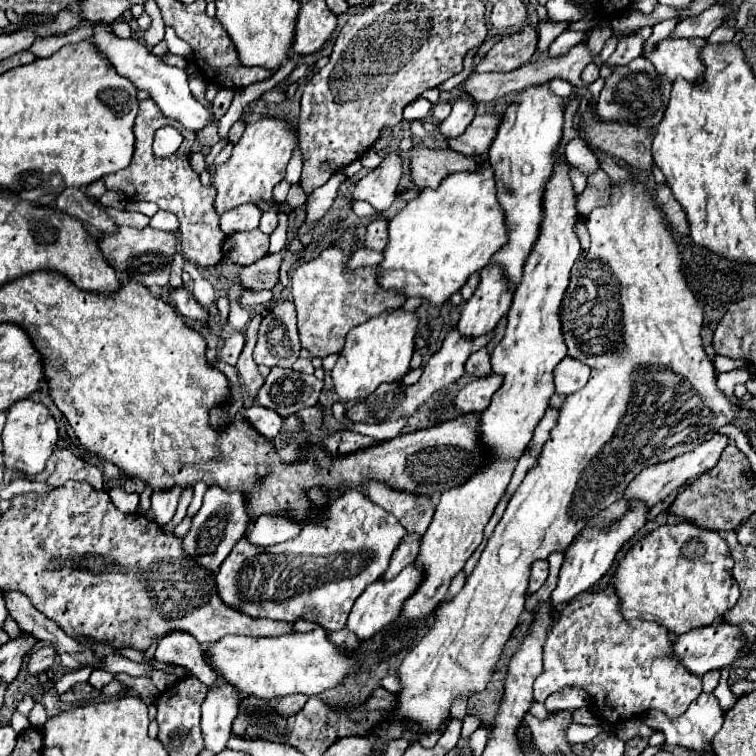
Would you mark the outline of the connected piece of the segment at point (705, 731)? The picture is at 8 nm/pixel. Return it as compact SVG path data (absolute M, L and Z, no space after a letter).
M701 693L677 719L667 719L663 713L647 713L643 721L663 731L665 743L711 753L711 739L723 725L723 711L713 693Z

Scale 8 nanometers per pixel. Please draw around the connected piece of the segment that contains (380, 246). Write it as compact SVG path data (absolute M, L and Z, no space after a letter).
M379 217L367 225L363 247L373 251L383 251L385 245L387 245L387 219Z

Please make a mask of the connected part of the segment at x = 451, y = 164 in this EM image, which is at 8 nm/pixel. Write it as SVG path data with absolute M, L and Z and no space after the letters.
M429 147L411 149L411 177L419 189L439 187L443 177L451 173L477 169L479 163L475 159L455 153L451 149L429 149Z

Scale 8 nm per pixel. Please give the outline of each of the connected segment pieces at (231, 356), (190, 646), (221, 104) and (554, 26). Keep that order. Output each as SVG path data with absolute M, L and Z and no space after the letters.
M235 331L229 339L225 339L225 345L223 345L221 353L219 353L219 359L229 363L229 365L235 365L241 349L243 349L243 333Z
M173 631L173 633L165 635L163 639L159 639L155 659L165 661L165 663L175 663L175 665L189 669L199 681L207 683L209 689L213 689L213 685L217 685L215 671L211 671L211 667L207 667L203 663L203 651L201 651L199 643L195 641L195 637L191 637L189 633Z
M221 87L219 93L217 93L217 97L213 99L213 105L219 107L219 109L223 109L223 111L227 111L231 99L233 99L233 89L225 89L225 87Z
M545 21L545 23L539 23L539 33L541 33L541 39L539 39L539 45L537 45L537 55L545 53L549 43L561 33L567 29L567 23L553 23L553 21Z

